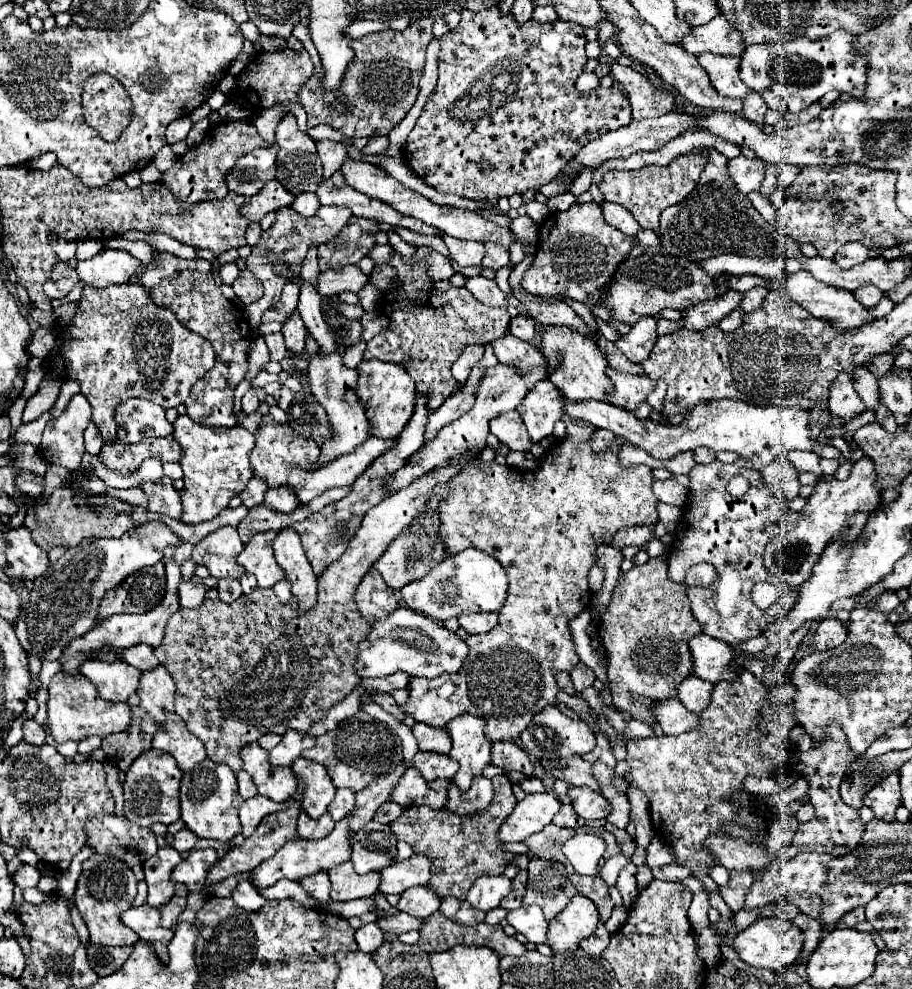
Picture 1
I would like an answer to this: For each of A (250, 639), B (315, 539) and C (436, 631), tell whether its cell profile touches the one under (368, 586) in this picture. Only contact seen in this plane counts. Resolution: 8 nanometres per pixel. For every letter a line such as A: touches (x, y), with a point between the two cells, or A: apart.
A: touches (355, 601)
B: apart
C: touches (384, 617)

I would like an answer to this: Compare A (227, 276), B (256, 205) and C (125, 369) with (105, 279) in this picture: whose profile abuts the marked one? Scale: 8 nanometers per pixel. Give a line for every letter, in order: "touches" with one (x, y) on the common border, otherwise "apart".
A: apart
B: apart
C: touches (110, 284)

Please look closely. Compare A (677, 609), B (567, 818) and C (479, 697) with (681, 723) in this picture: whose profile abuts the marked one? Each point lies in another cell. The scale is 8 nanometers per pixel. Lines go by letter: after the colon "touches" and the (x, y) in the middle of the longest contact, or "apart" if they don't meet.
A: touches (658, 702)
B: apart
C: apart

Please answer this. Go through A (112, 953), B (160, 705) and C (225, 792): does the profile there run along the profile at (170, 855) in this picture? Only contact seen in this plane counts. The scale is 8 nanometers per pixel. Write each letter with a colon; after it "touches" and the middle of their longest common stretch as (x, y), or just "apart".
A: apart
B: apart
C: apart

